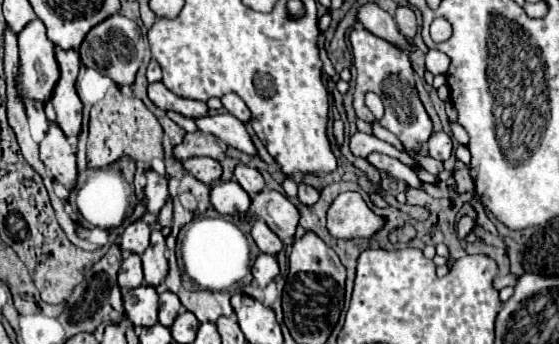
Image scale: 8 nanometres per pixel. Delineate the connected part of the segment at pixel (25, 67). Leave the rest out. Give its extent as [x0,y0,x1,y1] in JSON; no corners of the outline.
[19,18,59,102]

